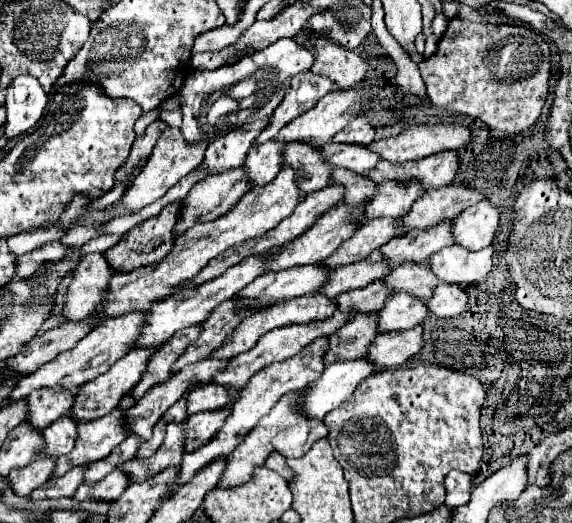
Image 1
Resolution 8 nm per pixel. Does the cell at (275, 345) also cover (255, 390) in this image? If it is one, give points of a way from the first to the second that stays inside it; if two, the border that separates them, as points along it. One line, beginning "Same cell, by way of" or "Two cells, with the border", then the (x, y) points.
Two cells, with the border (239, 391), (243, 390), (249, 383), (249, 380), (257, 372), (263, 370), (265, 366), (273, 365), (275, 362), (284, 362), (299, 354), (303, 348)

